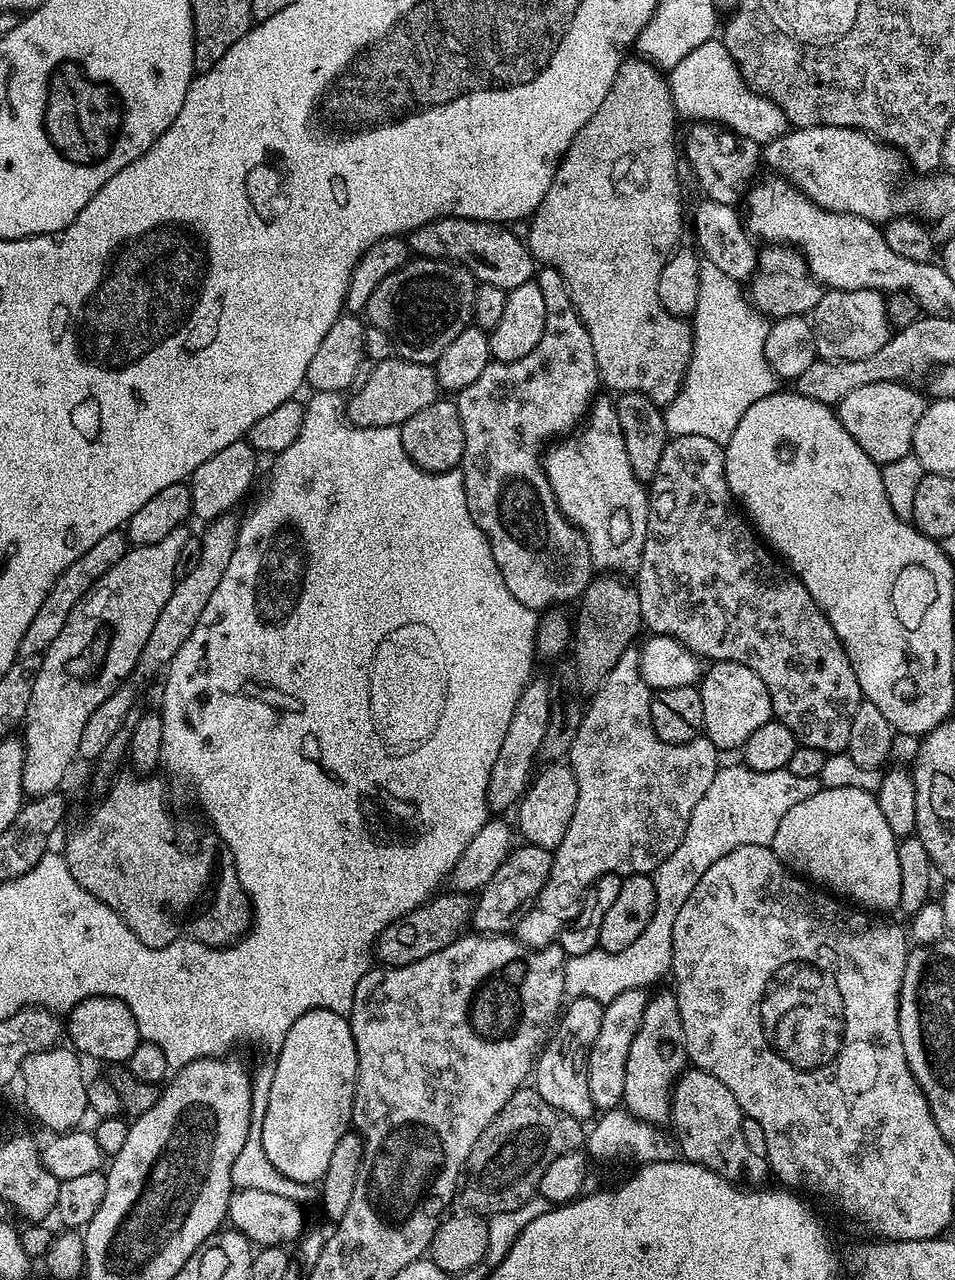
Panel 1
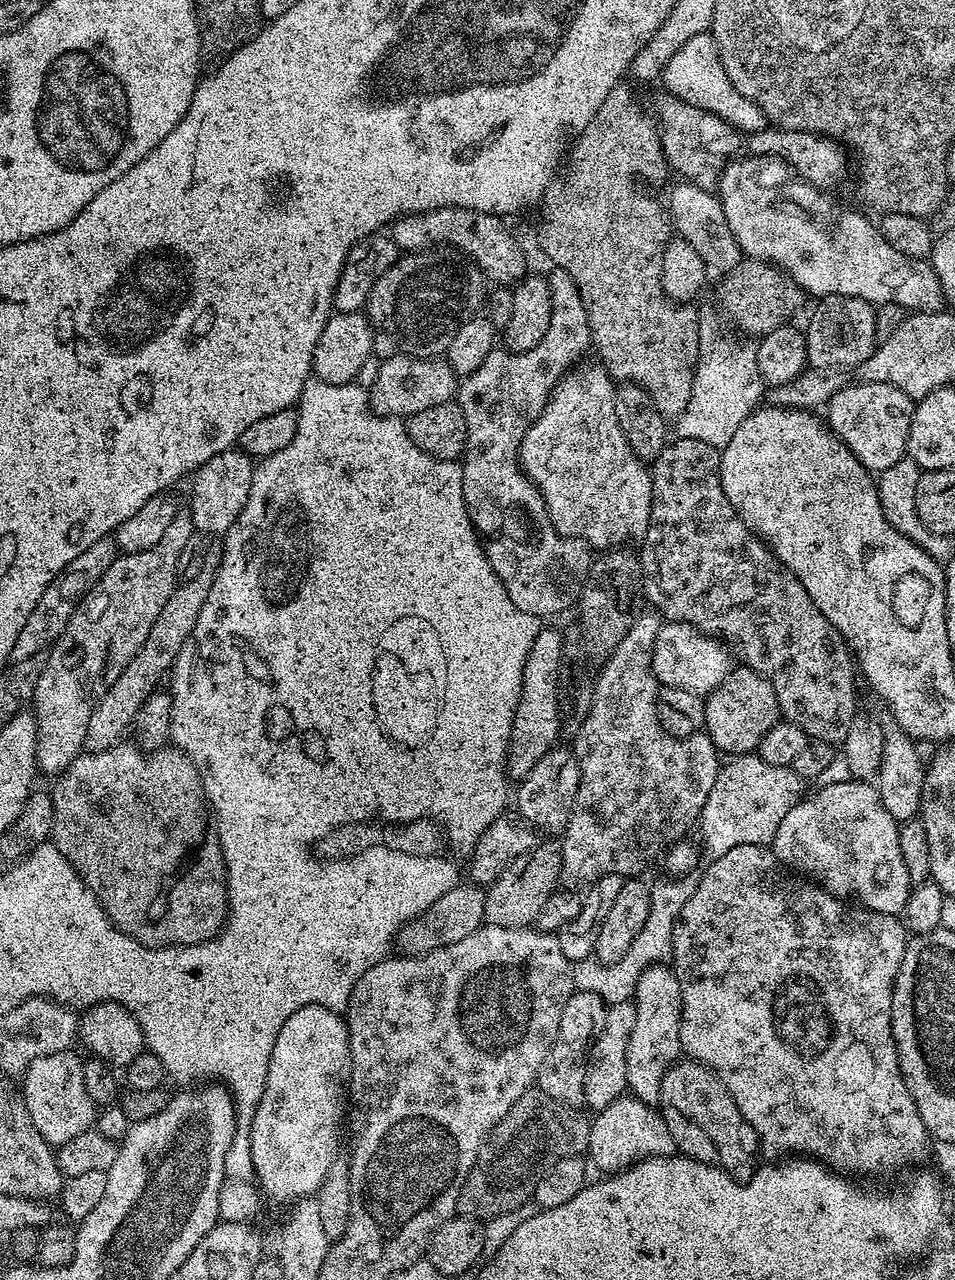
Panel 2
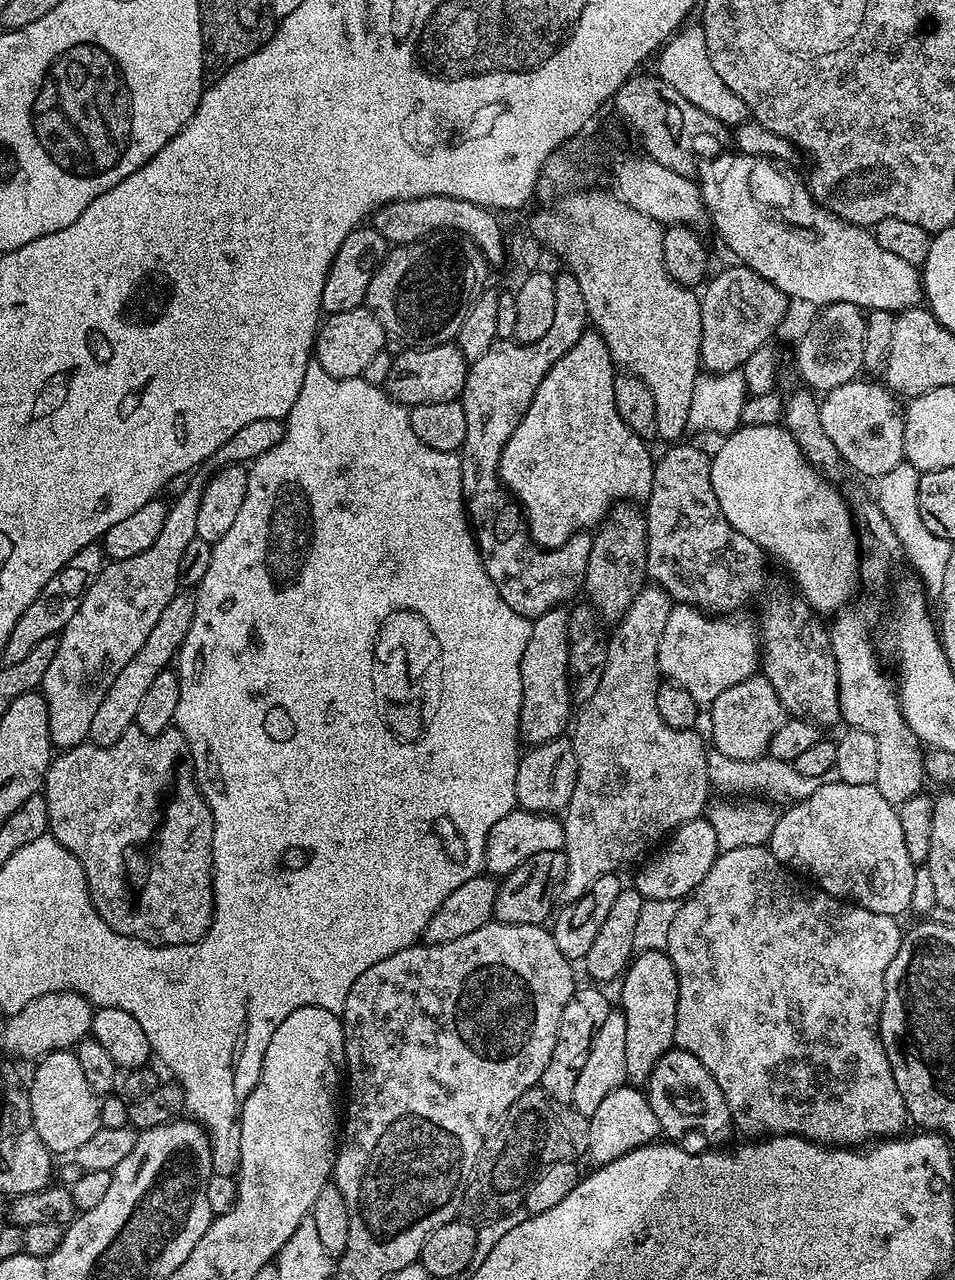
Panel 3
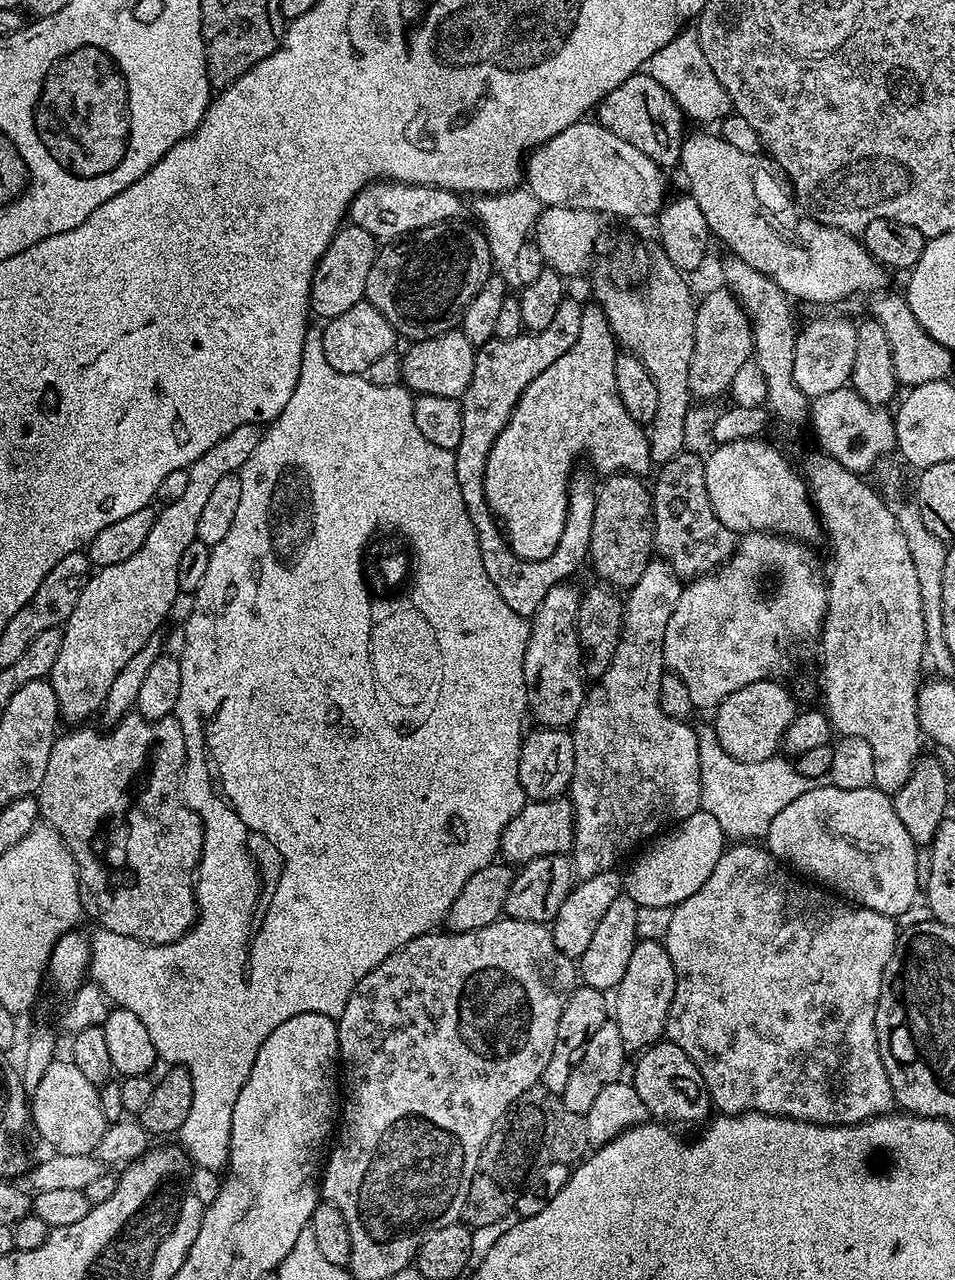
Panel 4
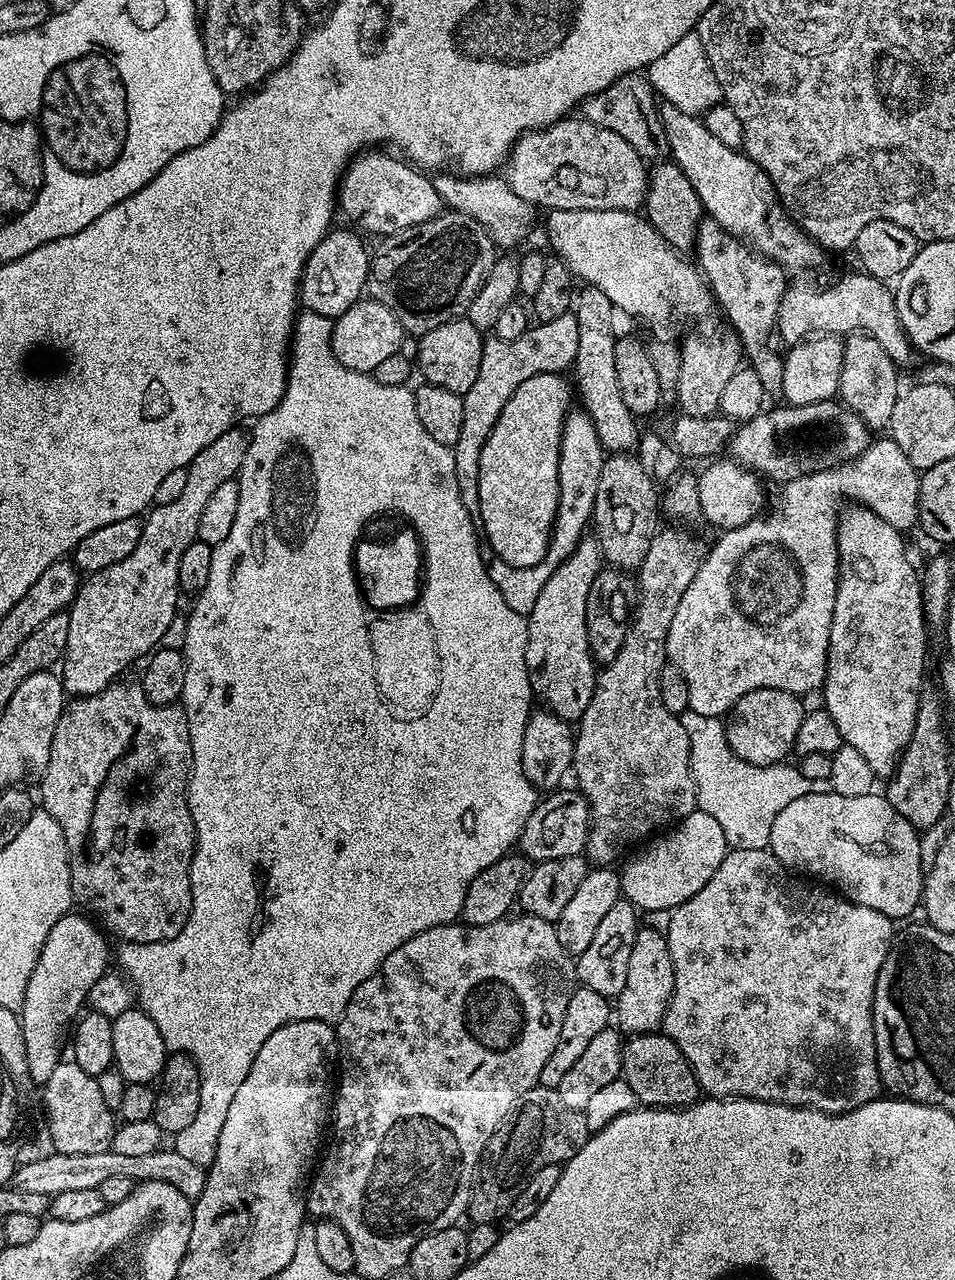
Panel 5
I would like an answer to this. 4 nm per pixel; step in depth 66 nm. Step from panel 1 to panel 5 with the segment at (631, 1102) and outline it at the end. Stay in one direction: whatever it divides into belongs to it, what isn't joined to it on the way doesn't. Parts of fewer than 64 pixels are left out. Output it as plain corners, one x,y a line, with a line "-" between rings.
647,926
641,927
634,938
634,950
630,950
630,970
626,970
626,986
622,986
619,996
614,1000
614,1020
619,1031
624,1034
657,1031
663,1025
673,990
674,966
670,958
667,935

